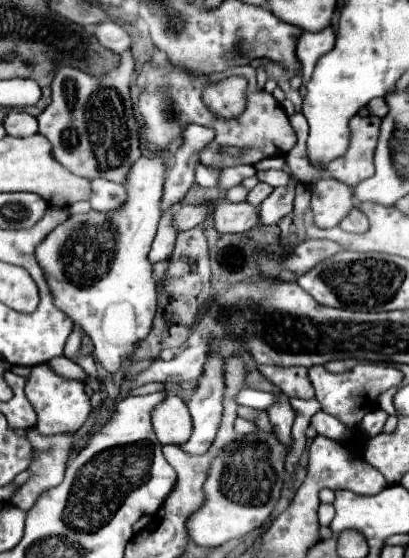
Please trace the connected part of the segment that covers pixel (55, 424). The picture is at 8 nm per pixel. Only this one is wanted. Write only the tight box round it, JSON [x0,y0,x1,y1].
[25,363,91,435]

